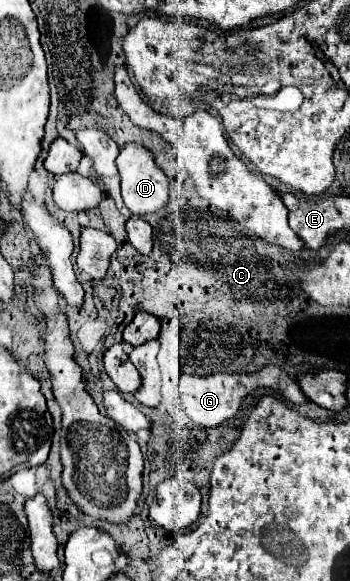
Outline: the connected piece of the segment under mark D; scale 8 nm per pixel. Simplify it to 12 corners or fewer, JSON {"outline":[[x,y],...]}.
{"outline":[[121,147],[121,195],[133,215],[169,203],[169,181],[145,147]]}

